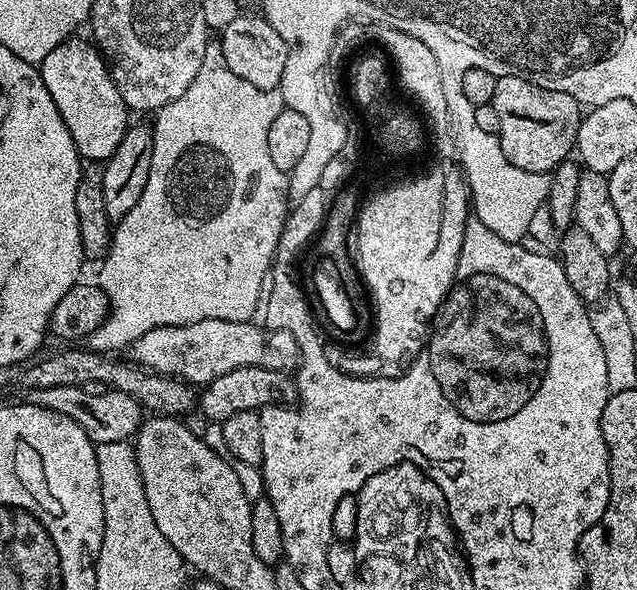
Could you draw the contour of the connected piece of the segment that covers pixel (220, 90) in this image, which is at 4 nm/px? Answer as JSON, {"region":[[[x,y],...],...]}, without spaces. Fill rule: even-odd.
{"region":[[[207,45],[204,52],[204,60],[200,64],[200,72],[196,72],[196,80],[188,84],[188,92],[172,104],[157,111],[155,122],[152,122],[154,131],[154,143],[152,144],[152,168],[148,168],[148,184],[144,184],[144,196],[140,196],[140,204],[124,216],[113,227],[110,239],[110,250],[106,253],[104,261],[97,267],[97,285],[102,287],[106,293],[108,309],[104,324],[91,332],[88,339],[88,346],[91,350],[99,352],[125,351],[131,342],[140,340],[146,332],[152,332],[156,328],[165,326],[183,326],[200,320],[236,320],[237,322],[251,321],[253,313],[256,312],[256,300],[260,295],[260,284],[263,283],[265,273],[270,272],[274,264],[274,253],[280,240],[280,232],[286,223],[286,215],[292,207],[290,196],[290,180],[287,171],[276,168],[272,159],[268,157],[268,128],[272,128],[272,120],[280,116],[284,109],[281,89],[261,90],[256,84],[248,84],[236,72],[232,72],[226,66],[222,55],[221,45]]]}

